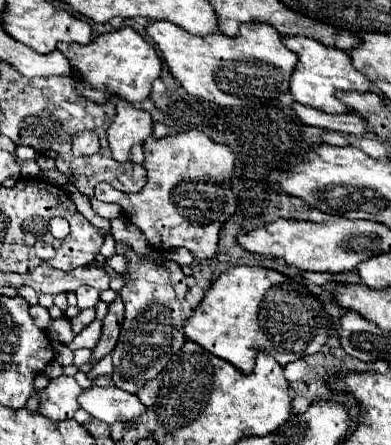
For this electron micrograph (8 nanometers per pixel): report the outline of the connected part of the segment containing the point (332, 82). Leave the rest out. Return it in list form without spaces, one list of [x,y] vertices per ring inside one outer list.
[[[302,36],[284,38],[284,44],[290,50],[294,50],[300,58],[300,62],[292,74],[292,80],[290,80],[290,92],[304,106],[310,106],[310,108],[316,108],[316,110],[322,110],[328,114],[346,114],[350,110],[346,110],[346,106],[342,106],[342,102],[338,102],[338,98],[334,94],[338,91],[366,92],[372,86],[370,78],[366,78],[360,70],[354,68],[348,52],[326,48],[326,46],[318,44],[314,38],[302,38]]]

